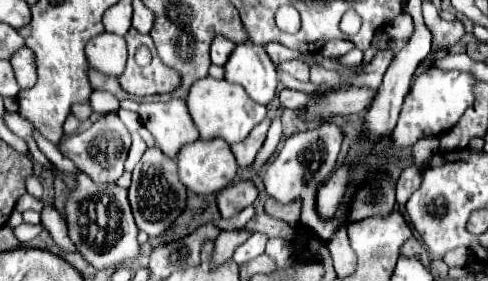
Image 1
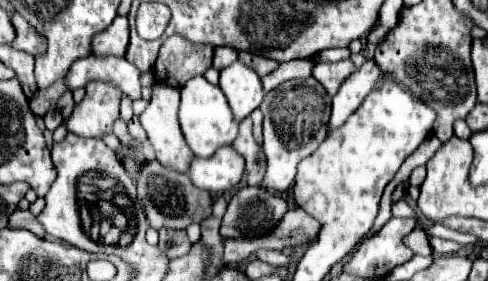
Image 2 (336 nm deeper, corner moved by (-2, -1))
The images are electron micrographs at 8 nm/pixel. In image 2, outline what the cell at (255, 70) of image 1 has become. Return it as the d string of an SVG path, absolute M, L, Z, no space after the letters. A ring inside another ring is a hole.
M239 61L221 71L219 87L225 93L237 121L245 119L253 109L257 109L263 99L259 75Z

